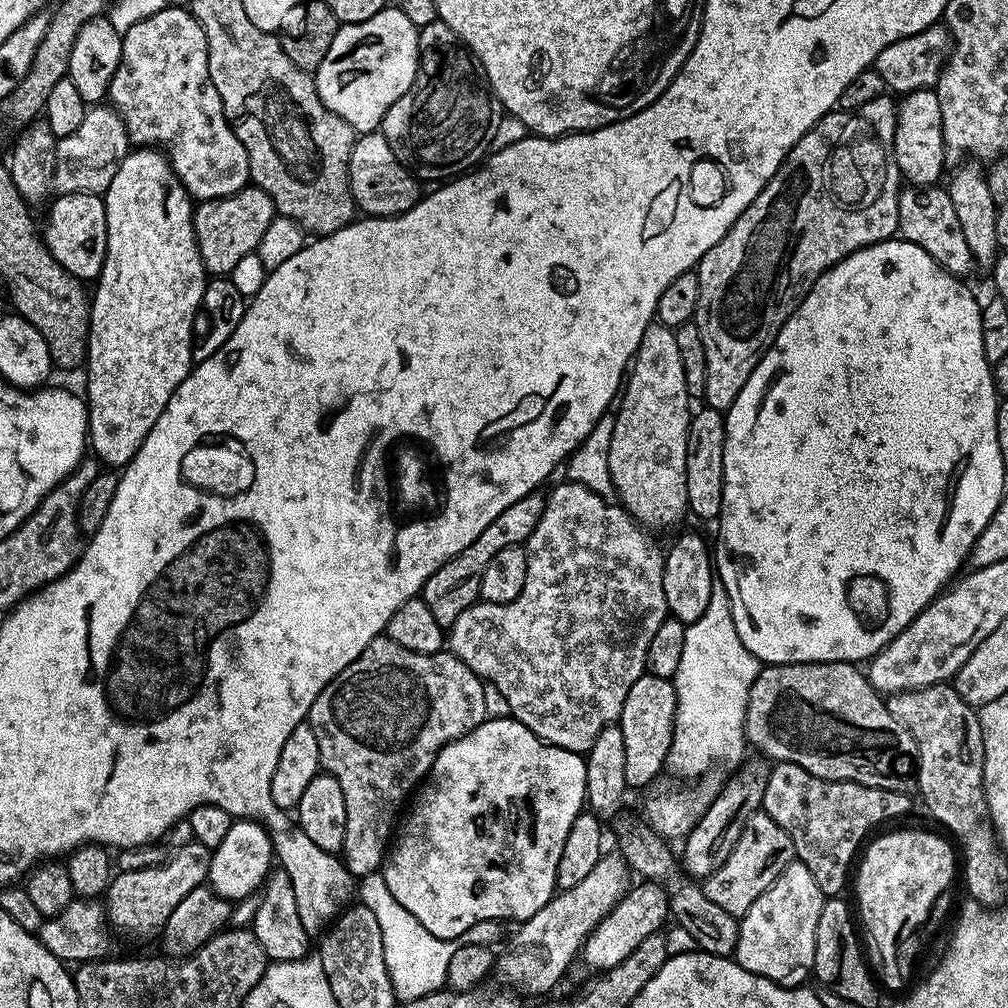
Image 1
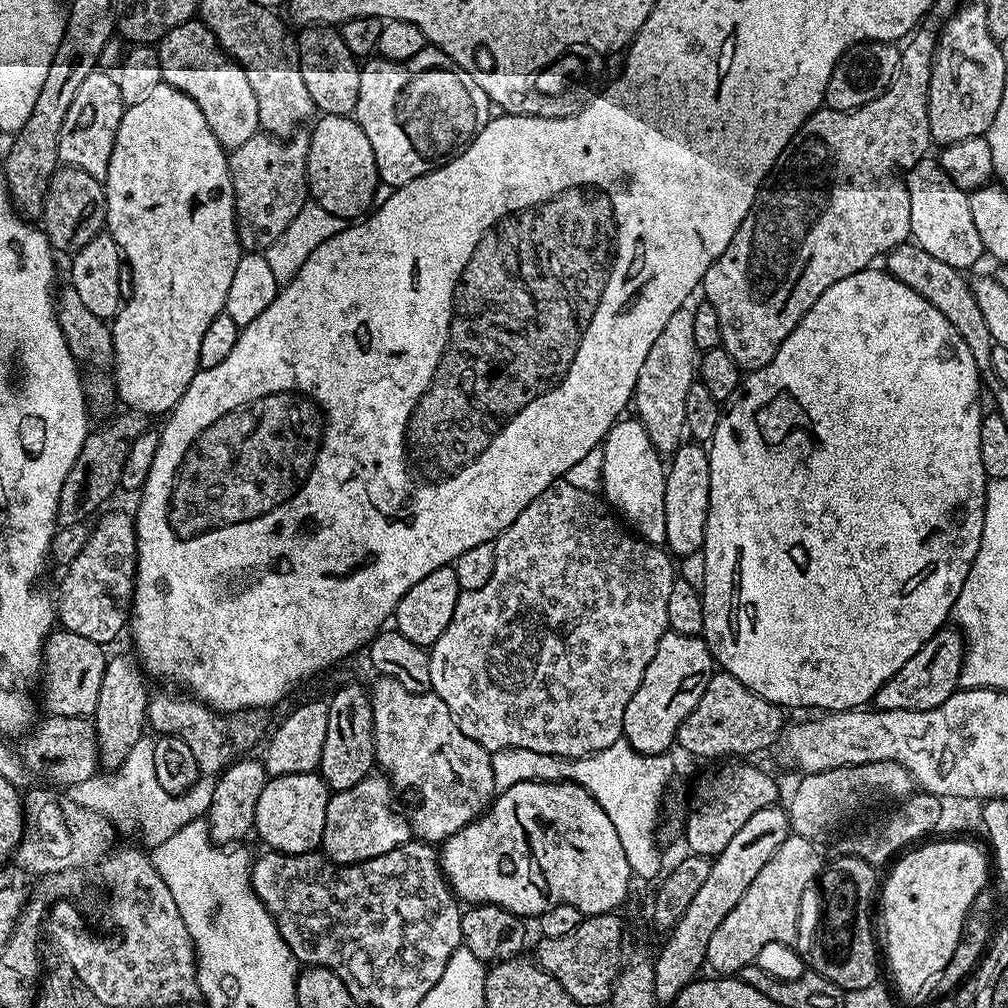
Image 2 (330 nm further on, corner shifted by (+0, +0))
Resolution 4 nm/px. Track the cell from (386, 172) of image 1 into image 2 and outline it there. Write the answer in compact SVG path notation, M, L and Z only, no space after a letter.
M321 115L319 119L308 137L308 195L322 210L330 210L345 222L355 221L377 199L378 177L370 138L352 116Z

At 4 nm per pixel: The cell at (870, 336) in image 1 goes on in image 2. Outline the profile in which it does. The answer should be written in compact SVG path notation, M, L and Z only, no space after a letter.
M876 266L866 268L858 274L850 274L850 278L842 278L842 282L834 282L834 286L830 286L826 290L826 294L822 294L822 298L818 298L818 302L814 302L814 306L810 306L810 310L804 315L802 322L798 322L798 326L794 326L794 330L786 338L786 342L782 342L782 346L778 346L778 354L774 354L772 361L766 366L762 366L757 372L747 373L743 377L742 387L738 393L739 399L731 405L733 408L729 412L727 409L723 413L706 448L710 462L710 506L706 518L706 538L702 549L706 562L702 589L704 598L702 635L704 641L708 643L708 649L712 651L713 661L723 671L738 678L738 682L742 682L742 686L746 686L754 694L766 698L772 704L779 704L785 710L820 708L816 710L826 713L863 709L867 705L864 703L867 700L869 703L880 687L890 678L894 678L894 674L898 674L898 670L902 670L902 666L906 666L906 662L910 662L910 658L914 658L914 654L918 654L918 650L922 650L924 643L949 623L954 602L958 602L958 594L962 594L962 582L966 582L966 574L970 574L970 566L980 549L986 490L989 482L982 470L982 449L980 448L982 374L976 368L974 354L970 354L966 342L962 342L962 334L958 334L958 330L954 330L954 326L950 326L950 322L946 318L942 318L942 314L938 314L938 310L934 310L934 306L930 306L930 302L926 302L926 298L922 298L922 294L910 290L910 286L898 282L898 278L894 278L886 270L880 269L879 272L878 269L879 267Z

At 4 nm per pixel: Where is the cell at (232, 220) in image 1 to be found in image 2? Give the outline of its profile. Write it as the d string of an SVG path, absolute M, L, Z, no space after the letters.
M261 130L227 153L234 190L236 233L244 252L267 252L278 234L294 222L298 210L309 203L308 137L309 133L304 130L297 130L287 138L270 136Z

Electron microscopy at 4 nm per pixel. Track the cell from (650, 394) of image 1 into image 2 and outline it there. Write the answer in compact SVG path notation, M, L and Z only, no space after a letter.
M685 306L674 310L672 317L662 326L662 334L648 348L646 362L640 364L638 378L634 382L634 401L640 425L650 434L650 442L661 454L671 454L685 443L688 415L686 414L686 394L690 394L690 386L698 376L698 350L694 346L694 314L692 308Z

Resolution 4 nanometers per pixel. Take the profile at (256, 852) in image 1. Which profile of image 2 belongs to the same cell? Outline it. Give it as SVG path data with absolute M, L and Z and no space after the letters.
M316 772L306 774L286 774L285 776L273 776L265 783L261 796L254 810L254 832L260 835L260 840L271 851L283 852L285 856L311 852L320 848L322 830L326 826L326 806L330 789L324 783L323 778Z

